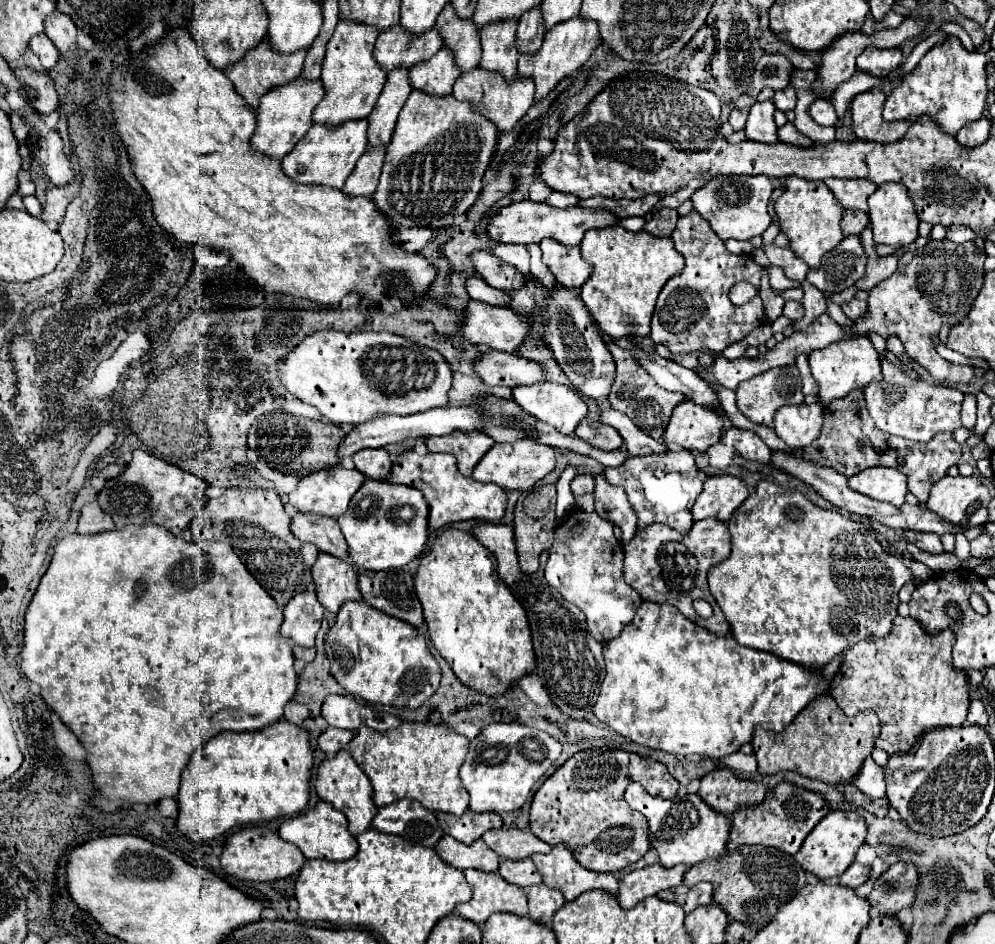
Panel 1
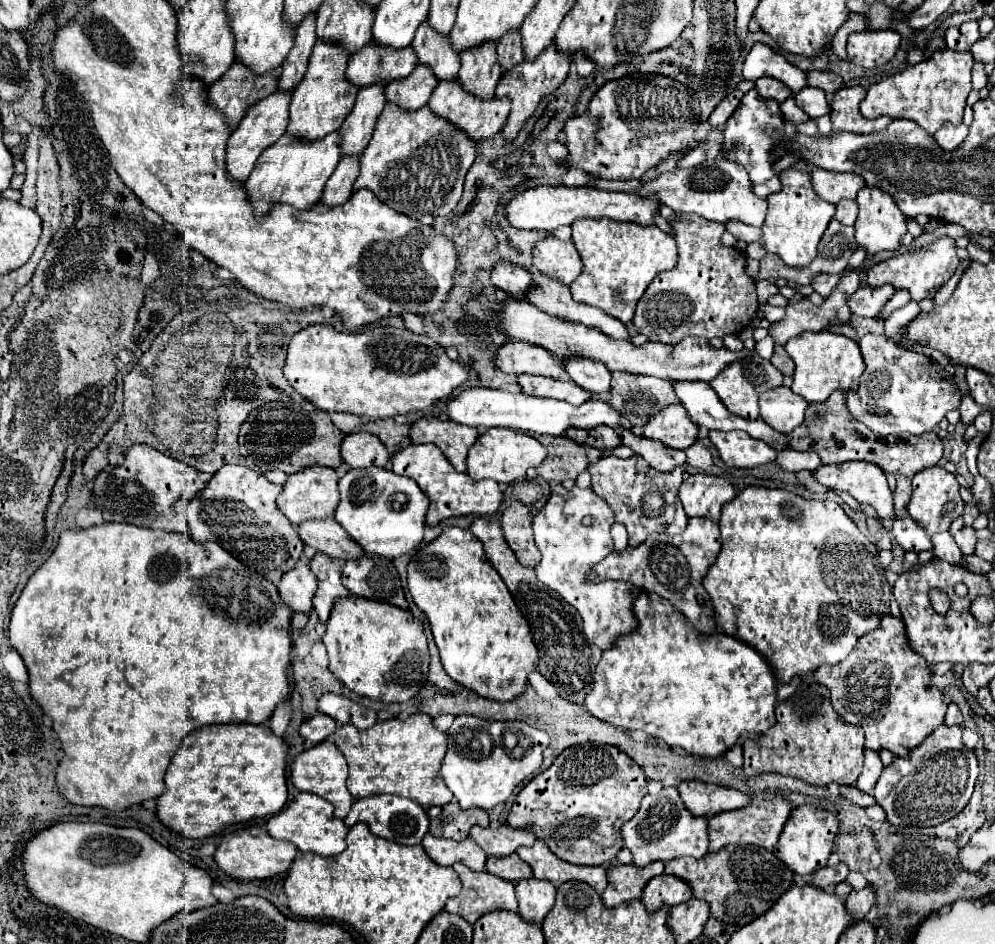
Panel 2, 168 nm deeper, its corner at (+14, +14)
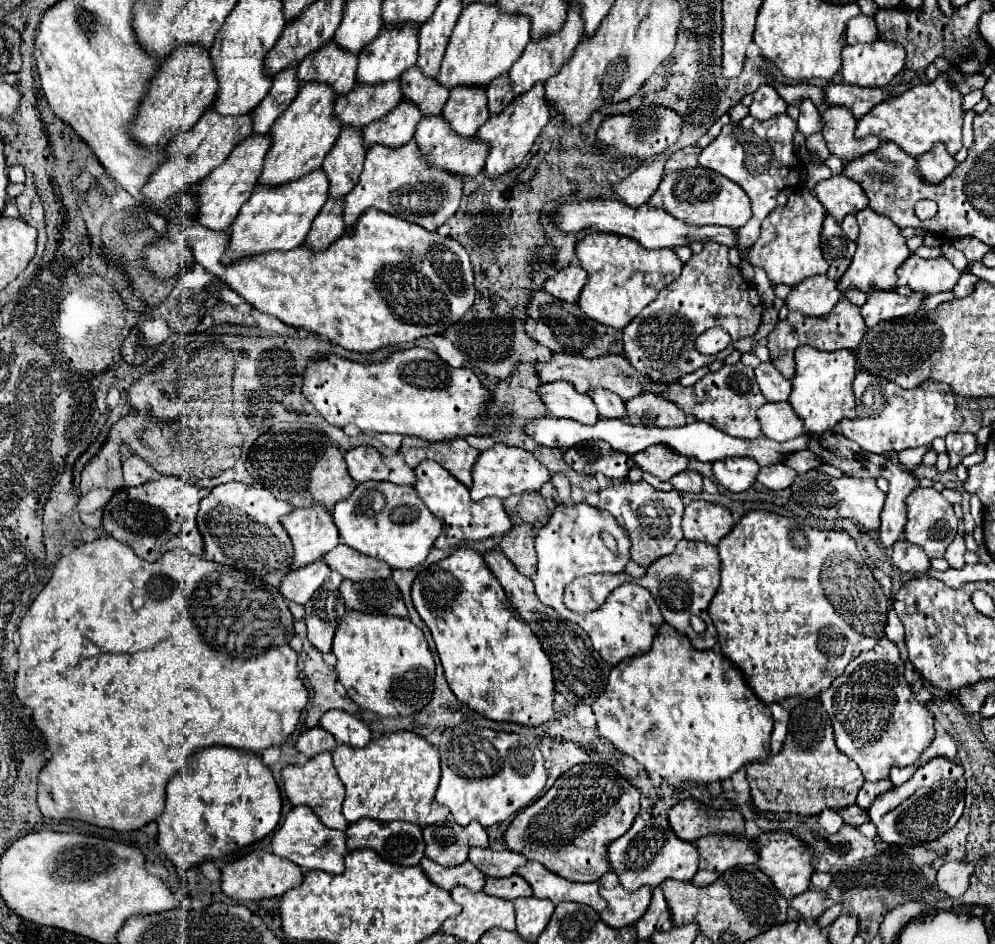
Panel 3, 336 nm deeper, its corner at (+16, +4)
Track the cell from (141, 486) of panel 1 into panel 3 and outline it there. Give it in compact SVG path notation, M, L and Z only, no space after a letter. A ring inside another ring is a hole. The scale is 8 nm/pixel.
M160 476L142 486L120 488L104 508L104 530L148 562L156 562L172 548L184 548L194 556L204 556L204 540L196 526L196 512L206 494L208 490L190 486L176 476Z

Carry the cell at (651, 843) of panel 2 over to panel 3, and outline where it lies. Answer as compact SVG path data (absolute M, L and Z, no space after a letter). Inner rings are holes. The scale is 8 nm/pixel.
M638 816L632 828L608 846L608 860L612 872L616 872L620 878L620 886L628 892L636 892L642 886L656 888L670 878L684 882L692 880L698 868L696 846L684 844L684 840L676 840L676 836L672 836L672 828L668 828L666 816Z

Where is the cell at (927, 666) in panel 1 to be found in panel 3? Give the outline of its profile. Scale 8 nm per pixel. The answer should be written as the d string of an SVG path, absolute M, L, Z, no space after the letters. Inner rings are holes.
M880 638L878 644L854 658L820 700L832 720L836 746L852 758L870 782L884 780L892 766L914 764L934 740L934 716L920 704L904 678L904 660L894 642Z

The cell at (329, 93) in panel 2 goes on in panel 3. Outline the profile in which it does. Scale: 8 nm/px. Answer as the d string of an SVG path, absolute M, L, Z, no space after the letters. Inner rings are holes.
M304 84L288 110L274 122L270 128L270 150L264 158L262 174L258 176L260 186L276 188L280 184L288 184L290 180L304 178L306 174L320 168L324 156L330 152L334 142L340 136L340 124L332 120L332 104L336 94L326 84Z

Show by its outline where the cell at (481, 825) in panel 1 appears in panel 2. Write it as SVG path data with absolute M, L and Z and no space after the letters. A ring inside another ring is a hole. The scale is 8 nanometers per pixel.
M456 802L428 808L428 818L430 818L430 834L456 842L468 838L468 832L474 824L488 826L486 810L480 808L462 810Z

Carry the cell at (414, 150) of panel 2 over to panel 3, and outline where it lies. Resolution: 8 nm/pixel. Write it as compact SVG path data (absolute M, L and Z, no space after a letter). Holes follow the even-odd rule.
M412 144L400 148L400 152L388 152L388 148L372 148L364 160L364 170L358 184L344 200L342 216L348 234L354 230L354 224L368 208L380 208L386 214L420 224L426 230L436 230L458 210L460 198L460 180L456 180L456 176L448 176L448 172L428 172L428 168L416 160L416 148L412 148Z

